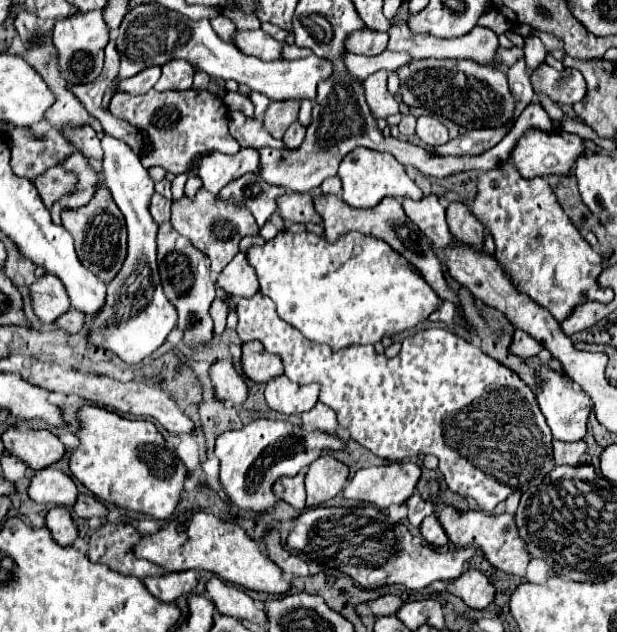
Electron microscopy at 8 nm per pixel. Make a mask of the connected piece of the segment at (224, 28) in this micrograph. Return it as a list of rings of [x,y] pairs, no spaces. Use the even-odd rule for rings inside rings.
[[[217,16],[217,18],[213,18],[211,20],[211,26],[213,26],[213,30],[217,32],[217,36],[221,38],[221,40],[225,40],[225,42],[231,42],[231,34],[237,30],[235,28],[235,24],[227,18],[227,16]]]

